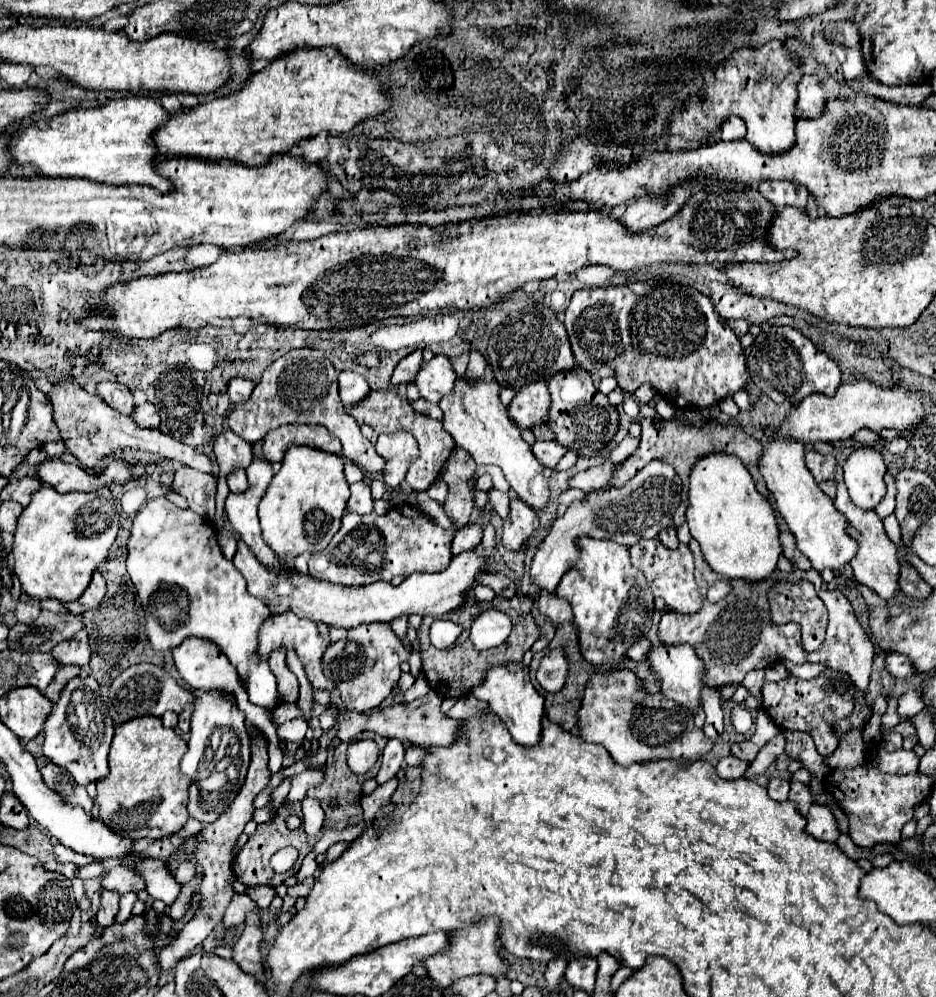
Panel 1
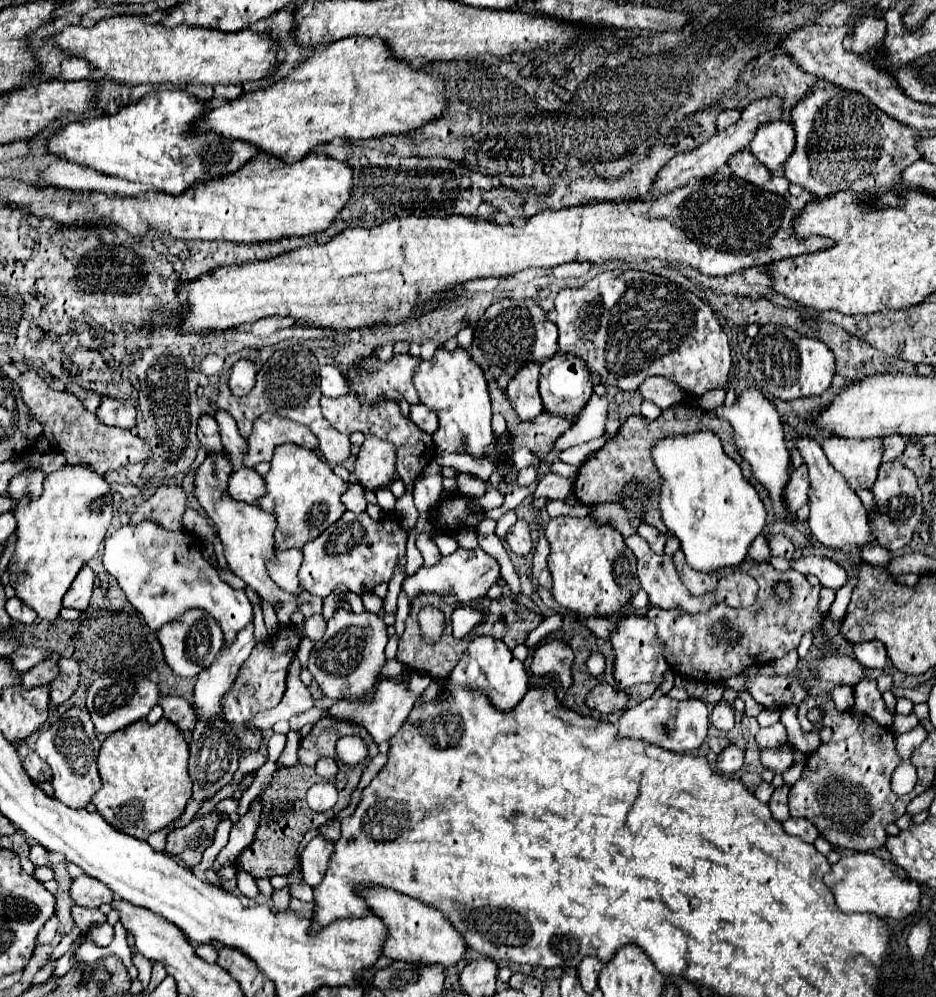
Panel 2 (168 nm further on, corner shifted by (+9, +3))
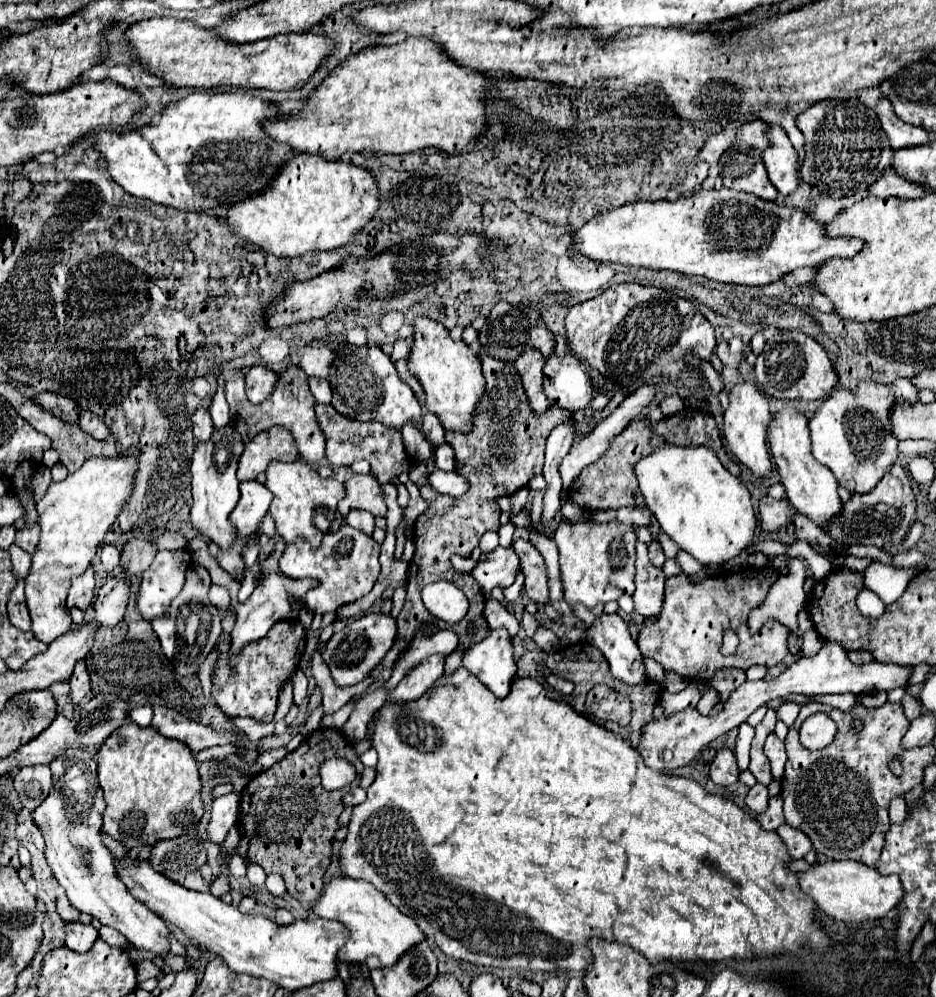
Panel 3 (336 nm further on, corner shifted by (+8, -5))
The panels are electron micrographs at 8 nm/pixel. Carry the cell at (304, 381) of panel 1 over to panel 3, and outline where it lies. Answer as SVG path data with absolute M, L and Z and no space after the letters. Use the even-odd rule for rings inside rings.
M288 367L280 373L278 385L272 393L272 397L268 397L266 401L252 405L246 397L244 391L244 381L242 381L242 371L236 373L236 377L232 381L226 381L226 399L230 405L230 419L234 425L240 427L240 433L244 437L244 441L252 439L254 433L262 433L264 429L272 429L274 425L280 425L284 429L288 429L300 449L300 455L304 461L308 463L320 463L324 459L324 435L318 427L316 421L316 413L314 413L314 397L308 389L308 377L300 367Z

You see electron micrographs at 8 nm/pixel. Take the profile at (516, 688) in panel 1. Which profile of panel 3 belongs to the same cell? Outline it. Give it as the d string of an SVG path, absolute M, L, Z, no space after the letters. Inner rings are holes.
M492 629L480 643L472 645L462 663L496 697L506 697L516 677L512 637L506 629Z

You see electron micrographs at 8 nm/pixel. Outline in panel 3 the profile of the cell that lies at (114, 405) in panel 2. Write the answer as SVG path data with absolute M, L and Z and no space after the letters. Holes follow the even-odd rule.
M80 413L78 423L80 423L80 429L84 429L84 433L88 433L90 437L106 439L110 435L110 431L104 425L104 421L98 415L94 415L94 413Z

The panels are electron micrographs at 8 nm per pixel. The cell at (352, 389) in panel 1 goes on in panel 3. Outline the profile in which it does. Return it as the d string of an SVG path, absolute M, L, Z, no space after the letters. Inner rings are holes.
M308 377L308 387L310 387L316 403L324 403L324 405L330 403L330 399L332 399L332 389L330 389L330 383L328 383L326 379Z

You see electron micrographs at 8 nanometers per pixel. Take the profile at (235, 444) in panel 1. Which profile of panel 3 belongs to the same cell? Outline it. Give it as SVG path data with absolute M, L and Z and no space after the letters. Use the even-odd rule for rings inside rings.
M200 407L192 413L192 433L198 441L208 441L210 435L214 431L214 425L212 425L212 419L210 419L210 413L206 407Z

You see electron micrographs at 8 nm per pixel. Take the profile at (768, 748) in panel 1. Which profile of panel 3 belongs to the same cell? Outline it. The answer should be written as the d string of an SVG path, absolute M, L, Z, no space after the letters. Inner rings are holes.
M774 733L768 735L764 743L764 755L770 761L770 771L774 779L782 779L784 773L784 763L786 763L786 751L784 751L784 741L780 741Z

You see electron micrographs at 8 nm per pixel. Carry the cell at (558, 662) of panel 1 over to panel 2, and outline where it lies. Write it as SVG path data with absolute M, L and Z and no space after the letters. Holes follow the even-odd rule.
M549 641L541 645L533 653L531 673L533 675L557 675L559 683L567 689L571 685L571 663L573 663L573 651L563 641Z

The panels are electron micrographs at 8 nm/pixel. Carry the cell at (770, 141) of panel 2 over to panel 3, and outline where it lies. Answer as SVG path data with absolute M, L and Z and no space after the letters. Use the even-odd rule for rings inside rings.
M772 125L772 129L768 131L768 139L772 141L772 147L764 149L762 153L768 177L772 185L778 189L778 193L782 197L788 197L796 191L796 187L802 181L798 177L796 149L792 147L788 135L778 125Z

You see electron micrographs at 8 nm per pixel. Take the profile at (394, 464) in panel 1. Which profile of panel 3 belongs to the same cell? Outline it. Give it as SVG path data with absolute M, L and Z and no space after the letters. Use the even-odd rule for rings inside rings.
M374 473L366 475L350 475L348 481L344 483L346 487L346 499L340 501L340 513L346 521L346 515L350 509L364 509L372 513L374 517L384 517L386 515L386 503L382 499L382 489L380 483L376 481Z

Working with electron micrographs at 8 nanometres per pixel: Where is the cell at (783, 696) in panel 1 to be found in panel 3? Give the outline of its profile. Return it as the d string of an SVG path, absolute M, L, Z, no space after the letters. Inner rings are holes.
M720 669L716 677L712 677L712 687L722 695L724 701L728 701L730 693L736 691L746 681L746 673L740 669Z

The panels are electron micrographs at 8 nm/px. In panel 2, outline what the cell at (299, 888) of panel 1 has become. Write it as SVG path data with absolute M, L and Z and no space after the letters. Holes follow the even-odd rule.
M288 886L280 890L274 890L272 894L272 899L275 904L276 909L280 911L285 911L288 909L289 902L292 898L290 895L290 888Z

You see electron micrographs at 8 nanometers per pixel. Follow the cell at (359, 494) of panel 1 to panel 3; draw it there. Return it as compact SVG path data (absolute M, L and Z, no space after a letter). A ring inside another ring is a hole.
M350 511L348 513L348 525L354 527L354 529L360 529L362 533L372 535L374 517L372 517L372 513L366 513L366 511Z

